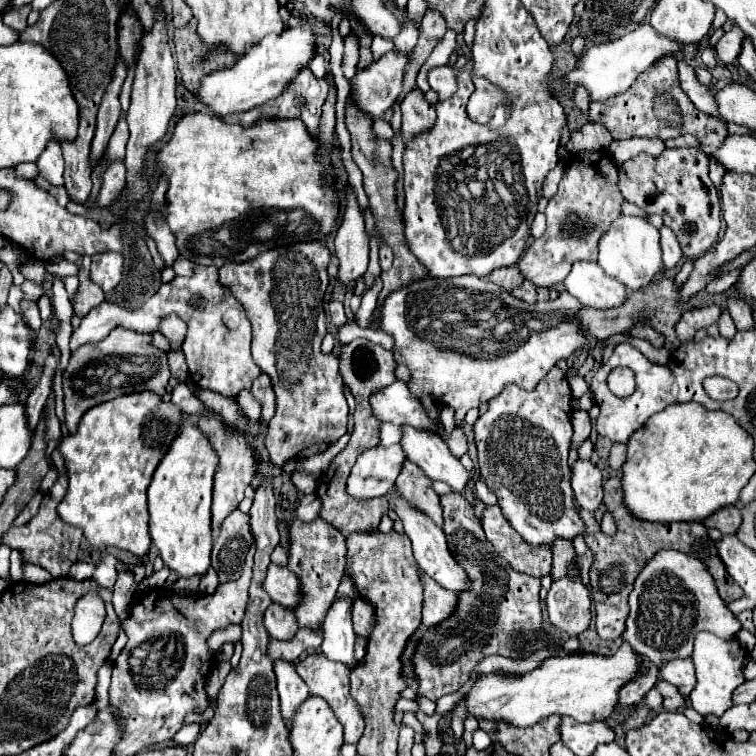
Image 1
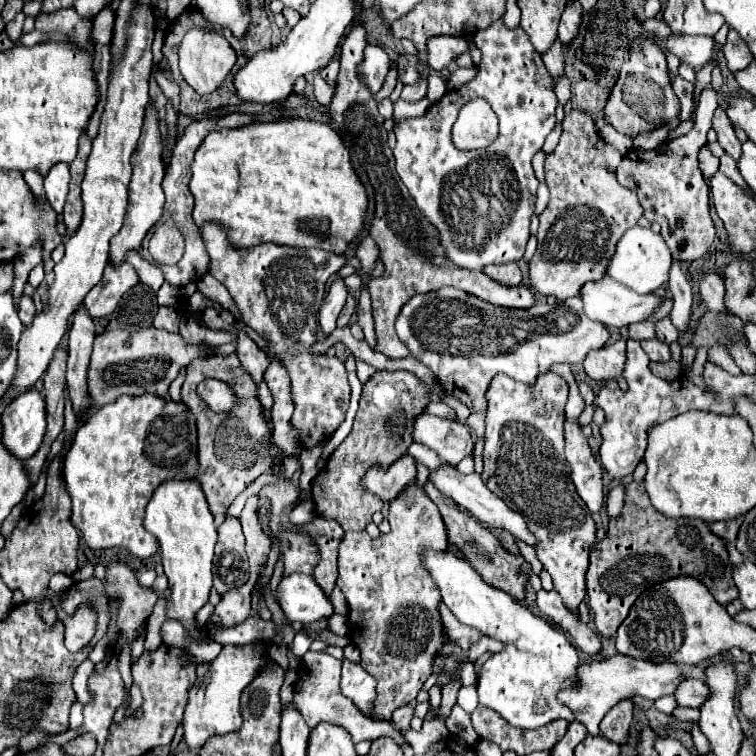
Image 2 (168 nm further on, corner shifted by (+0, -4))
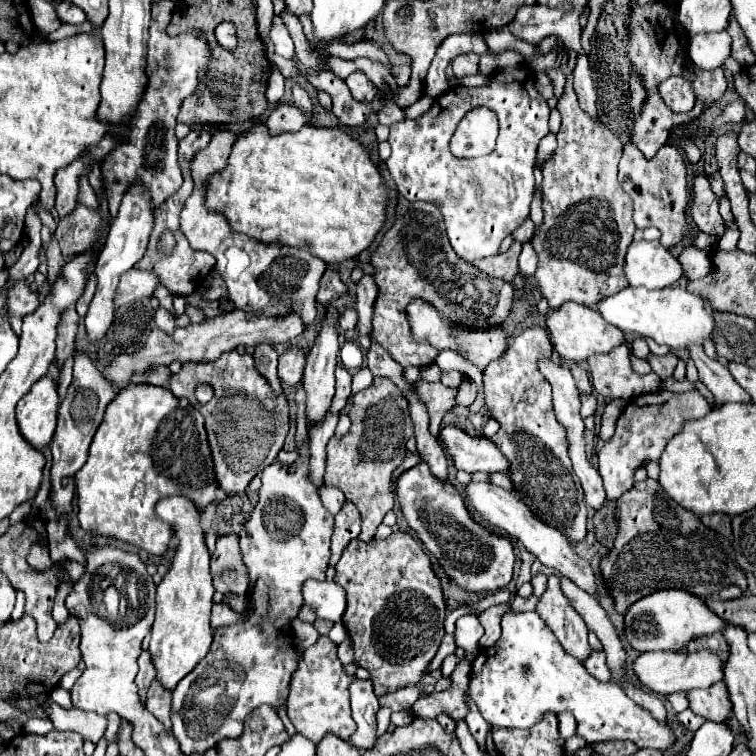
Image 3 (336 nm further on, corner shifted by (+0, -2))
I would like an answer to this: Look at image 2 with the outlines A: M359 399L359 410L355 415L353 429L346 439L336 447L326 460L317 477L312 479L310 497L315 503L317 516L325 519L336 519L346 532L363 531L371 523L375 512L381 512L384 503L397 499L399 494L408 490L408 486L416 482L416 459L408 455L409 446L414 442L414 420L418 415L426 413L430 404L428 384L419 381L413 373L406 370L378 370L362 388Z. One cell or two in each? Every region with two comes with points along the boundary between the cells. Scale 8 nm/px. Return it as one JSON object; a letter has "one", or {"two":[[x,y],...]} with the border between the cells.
{"A":{"two":[[407,454],[384,469],[374,466],[361,479],[361,483],[384,502]]}}

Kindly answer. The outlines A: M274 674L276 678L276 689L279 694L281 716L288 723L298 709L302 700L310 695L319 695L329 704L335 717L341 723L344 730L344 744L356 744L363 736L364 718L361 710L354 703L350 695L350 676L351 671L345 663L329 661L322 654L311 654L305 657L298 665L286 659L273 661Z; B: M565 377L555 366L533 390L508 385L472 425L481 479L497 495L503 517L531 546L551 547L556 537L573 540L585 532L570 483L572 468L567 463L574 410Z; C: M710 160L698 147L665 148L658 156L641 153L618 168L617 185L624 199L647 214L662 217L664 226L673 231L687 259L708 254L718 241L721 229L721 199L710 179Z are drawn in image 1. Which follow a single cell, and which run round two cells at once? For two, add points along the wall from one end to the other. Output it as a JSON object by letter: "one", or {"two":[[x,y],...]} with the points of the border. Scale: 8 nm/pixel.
{"A":{"two":[[296,665],[296,673],[310,693]]},"B":"one","C":"one"}

